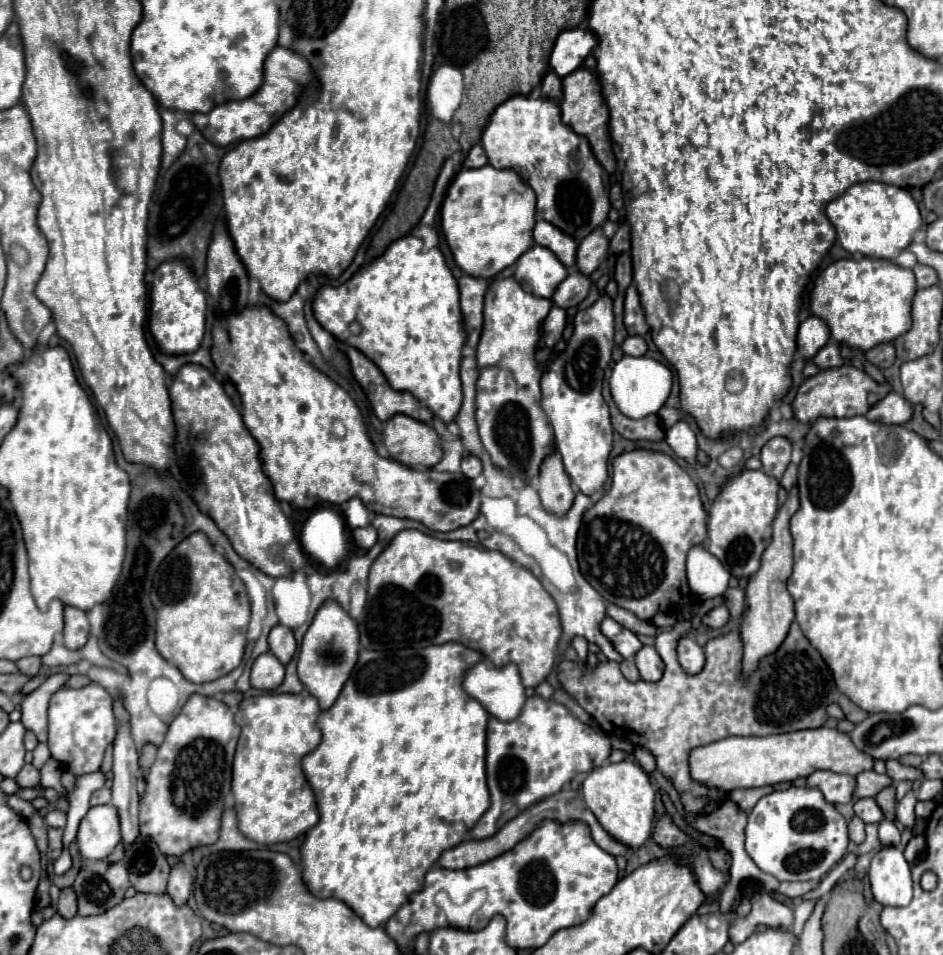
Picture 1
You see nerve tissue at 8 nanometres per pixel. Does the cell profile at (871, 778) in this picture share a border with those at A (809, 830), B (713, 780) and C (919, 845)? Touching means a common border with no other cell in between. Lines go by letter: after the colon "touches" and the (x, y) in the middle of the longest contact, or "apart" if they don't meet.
A: apart
B: touches (863, 771)
C: apart

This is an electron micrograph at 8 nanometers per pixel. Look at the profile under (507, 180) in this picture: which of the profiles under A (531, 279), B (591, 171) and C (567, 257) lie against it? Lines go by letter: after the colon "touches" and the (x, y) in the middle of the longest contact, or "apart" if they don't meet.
A: touches (523, 253)
B: touches (523, 182)
C: touches (532, 231)

